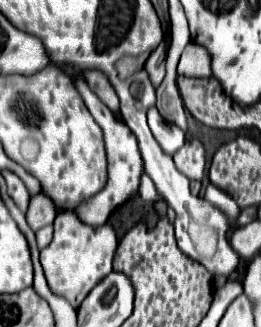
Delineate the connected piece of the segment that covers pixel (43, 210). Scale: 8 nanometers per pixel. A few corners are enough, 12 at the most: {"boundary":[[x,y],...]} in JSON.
{"boundary":[[44,194],[30,198],[26,220],[34,232],[52,224],[56,206]]}

